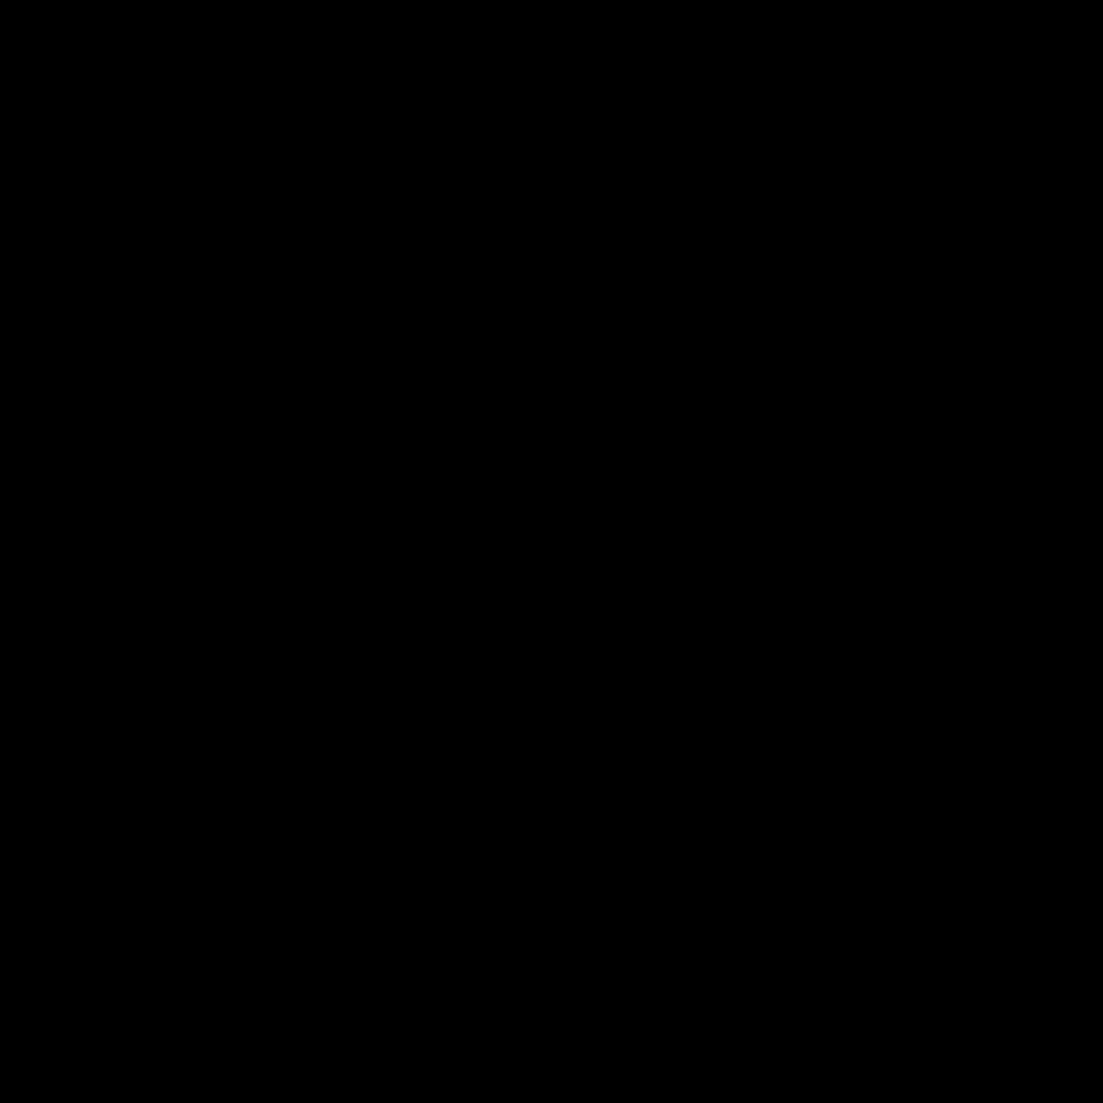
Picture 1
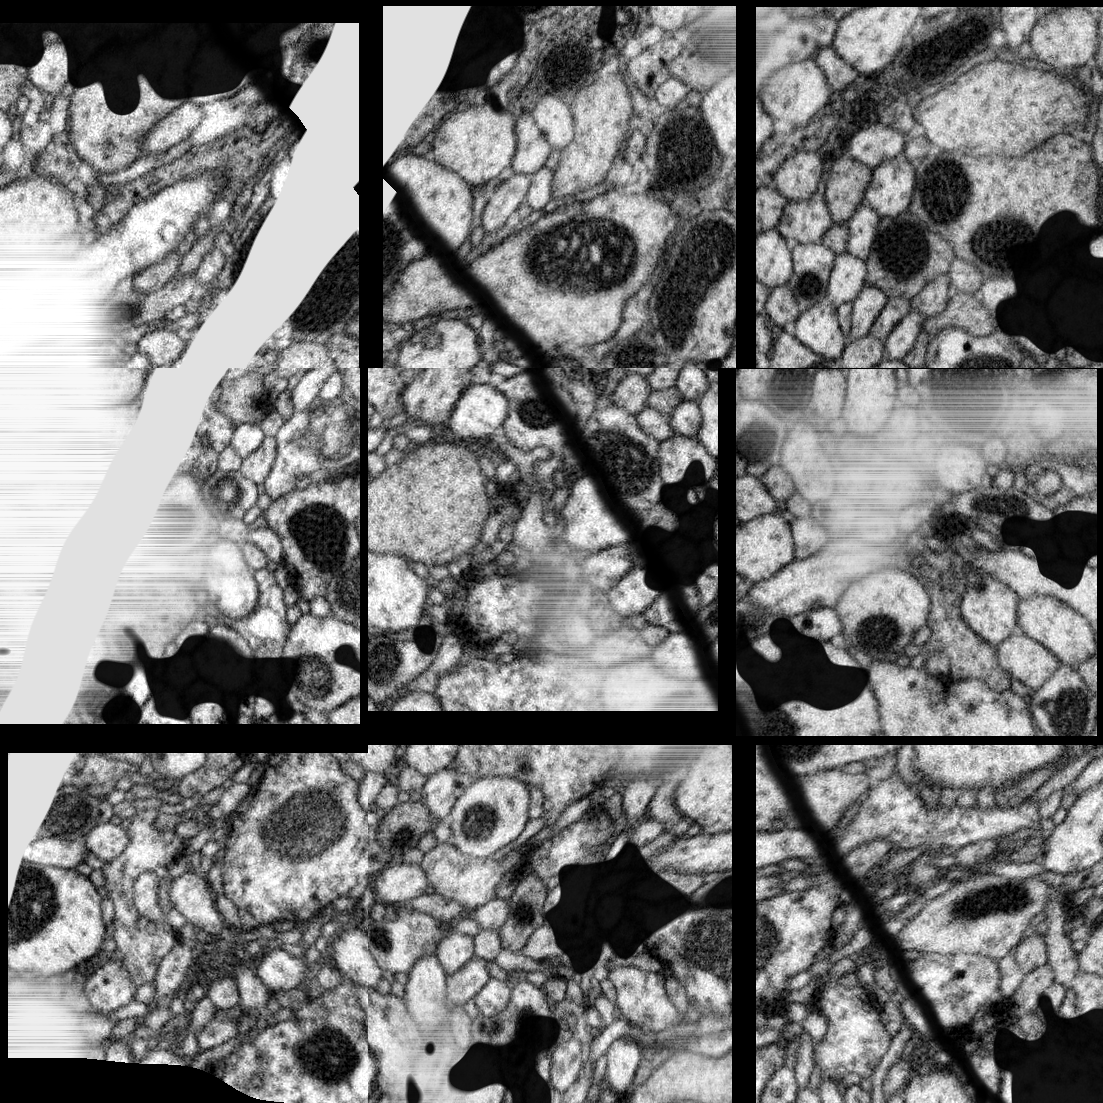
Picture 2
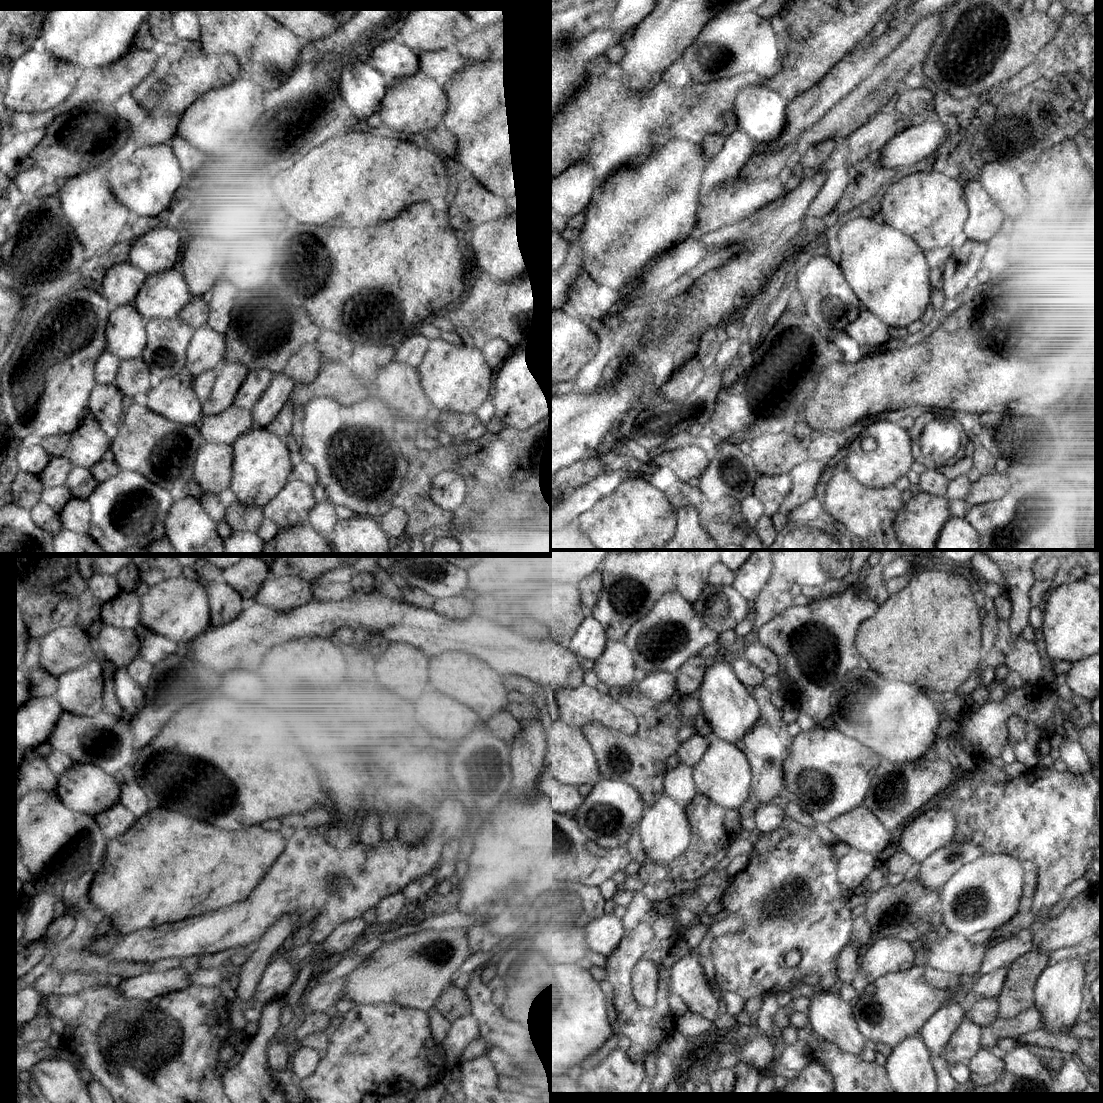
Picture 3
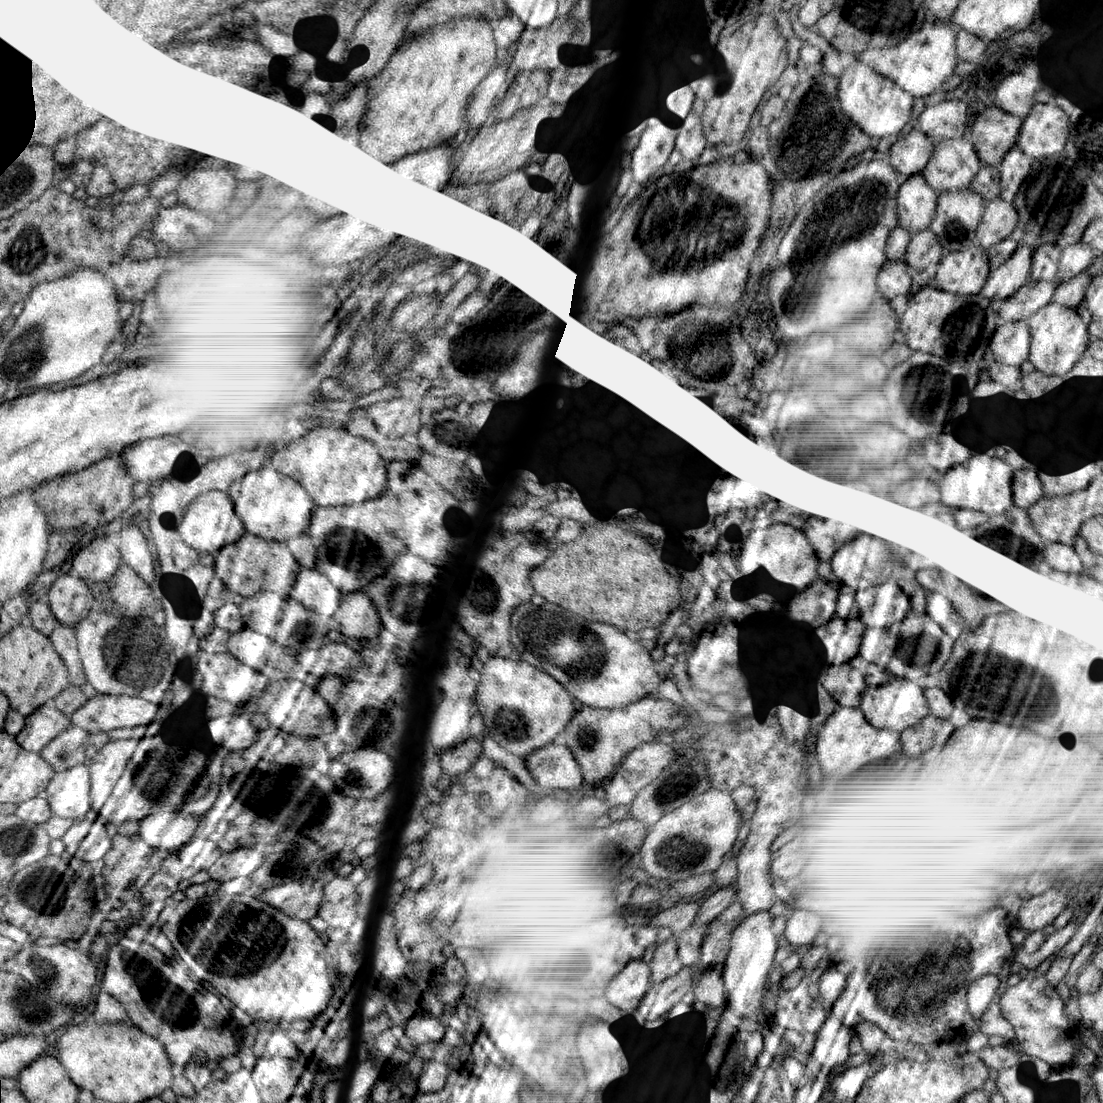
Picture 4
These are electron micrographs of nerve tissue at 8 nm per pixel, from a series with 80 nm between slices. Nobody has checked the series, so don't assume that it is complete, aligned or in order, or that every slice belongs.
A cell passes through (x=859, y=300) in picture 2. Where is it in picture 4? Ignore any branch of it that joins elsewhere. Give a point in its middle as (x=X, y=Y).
(x=1016, y=272)

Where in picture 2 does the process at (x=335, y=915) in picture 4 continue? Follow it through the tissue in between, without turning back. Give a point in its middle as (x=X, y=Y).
(x=109, y=842)

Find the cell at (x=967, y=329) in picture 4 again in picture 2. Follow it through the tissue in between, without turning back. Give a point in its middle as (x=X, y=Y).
(x=784, y=381)

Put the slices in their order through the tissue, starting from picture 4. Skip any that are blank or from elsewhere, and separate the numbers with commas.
4, 3, 2

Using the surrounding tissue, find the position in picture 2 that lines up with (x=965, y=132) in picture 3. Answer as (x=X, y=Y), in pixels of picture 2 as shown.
(x=523, y=60)

